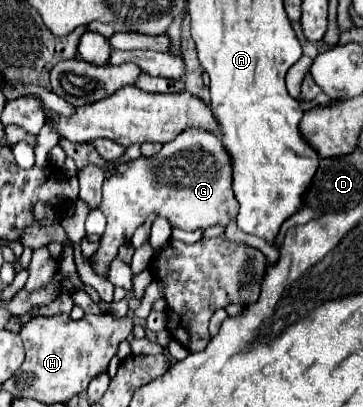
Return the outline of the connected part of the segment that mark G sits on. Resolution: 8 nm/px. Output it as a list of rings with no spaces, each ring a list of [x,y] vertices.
[[[184,129],[174,141],[164,143],[160,153],[156,153],[150,159],[136,159],[130,163],[122,163],[116,167],[116,173],[104,181],[104,199],[100,205],[100,211],[104,213],[108,225],[106,231],[100,239],[100,249],[94,253],[92,267],[96,273],[106,275],[108,263],[116,257],[118,247],[124,243],[130,243],[130,237],[134,231],[146,221],[150,213],[162,215],[170,221],[172,227],[180,227],[186,231],[196,231],[196,229],[208,229],[212,225],[228,225],[230,219],[236,217],[238,213],[238,201],[232,191],[232,165],[230,165],[230,155],[226,153],[222,141],[218,135],[208,133],[206,129]]]

